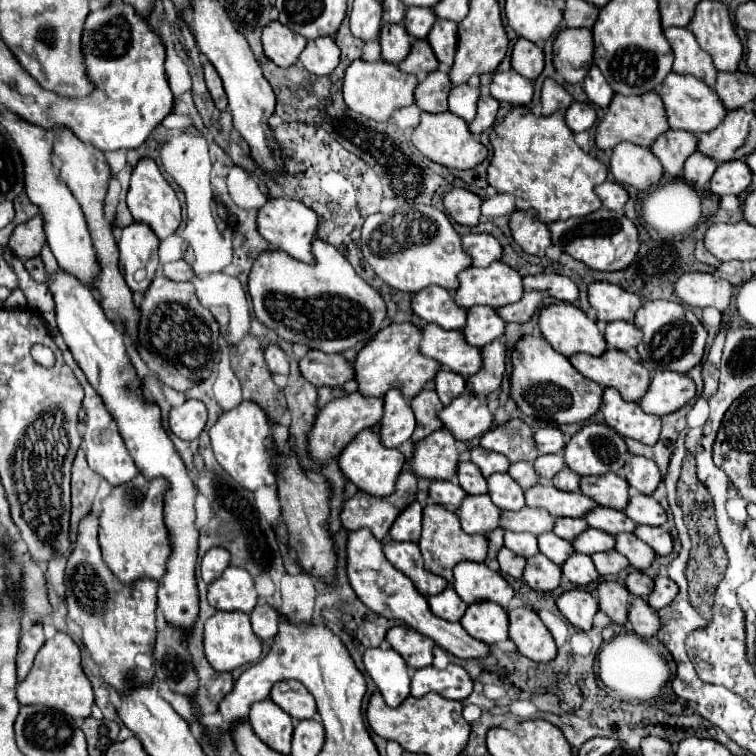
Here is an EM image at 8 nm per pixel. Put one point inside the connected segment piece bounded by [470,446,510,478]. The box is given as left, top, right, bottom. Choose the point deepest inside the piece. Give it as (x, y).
(489, 462)

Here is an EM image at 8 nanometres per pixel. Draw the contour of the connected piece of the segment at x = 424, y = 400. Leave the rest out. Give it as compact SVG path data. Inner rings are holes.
M422 390L416 398L410 402L414 414L416 414L416 430L412 434L412 444L418 444L432 432L440 430L444 424L440 422L438 414L444 408L438 394L434 390Z

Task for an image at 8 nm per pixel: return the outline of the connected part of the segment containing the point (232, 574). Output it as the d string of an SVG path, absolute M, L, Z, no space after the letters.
M228 566L220 578L208 584L208 602L216 610L242 610L250 614L256 606L254 580L246 570Z

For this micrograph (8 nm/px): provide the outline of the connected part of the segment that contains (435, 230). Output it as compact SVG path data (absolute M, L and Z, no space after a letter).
M406 204L390 214L368 216L362 226L362 256L386 284L410 294L432 284L454 292L458 272L472 266L470 254L462 248L462 236L454 230L448 214L426 204Z

